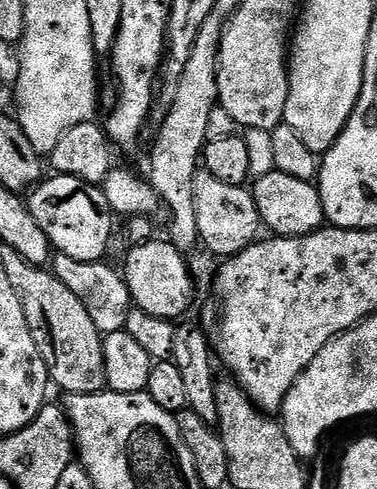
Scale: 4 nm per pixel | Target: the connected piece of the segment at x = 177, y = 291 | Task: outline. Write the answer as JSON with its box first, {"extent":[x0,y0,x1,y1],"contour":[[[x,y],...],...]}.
{"extent":[123,241,193,321],"contour":[[[150,241],[145,244],[139,244],[137,246],[130,246],[128,248],[129,256],[125,259],[125,267],[123,266],[123,274],[125,276],[125,284],[129,286],[129,291],[133,294],[134,304],[140,310],[146,311],[147,313],[151,313],[151,317],[163,317],[164,319],[172,319],[174,321],[180,320],[182,317],[180,315],[185,315],[189,311],[189,306],[193,303],[193,275],[189,272],[189,267],[185,264],[186,256],[181,252],[178,247],[173,246],[172,243],[168,241],[162,241],[162,243],[157,243],[158,241]]]}

